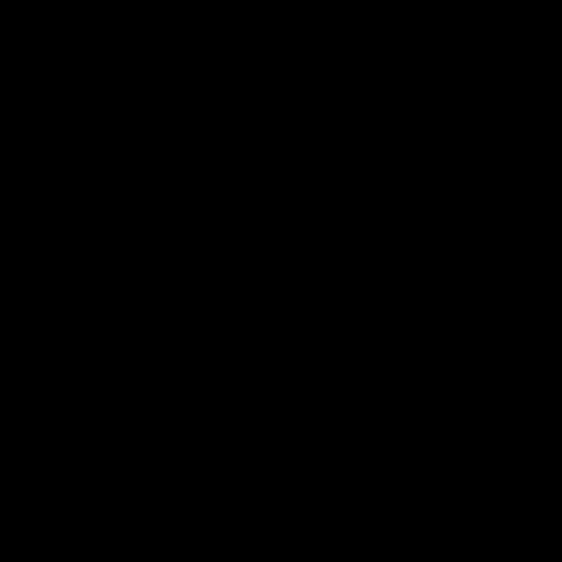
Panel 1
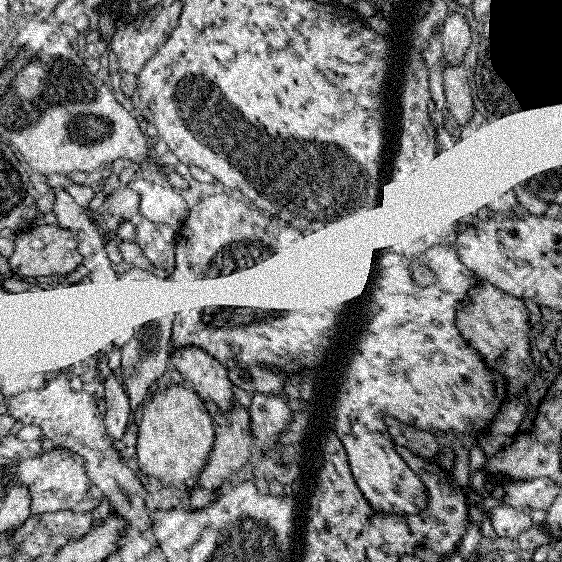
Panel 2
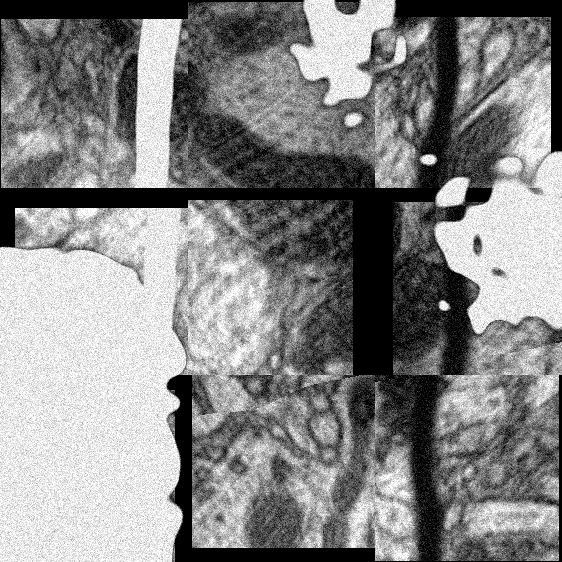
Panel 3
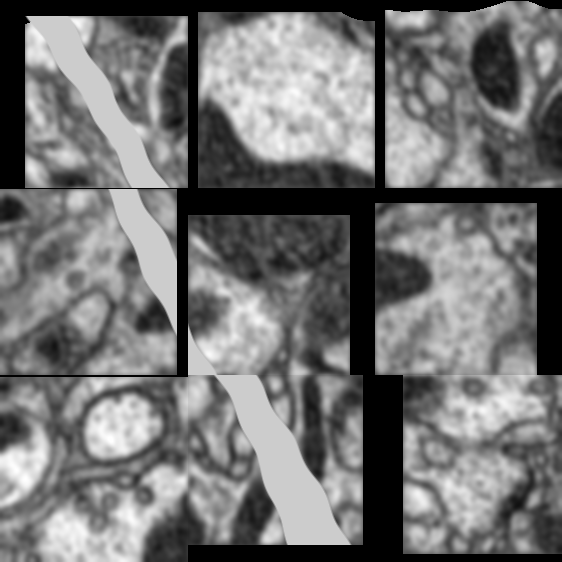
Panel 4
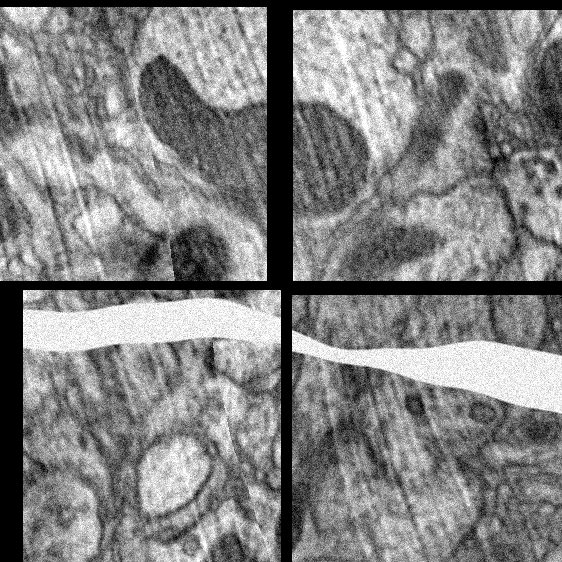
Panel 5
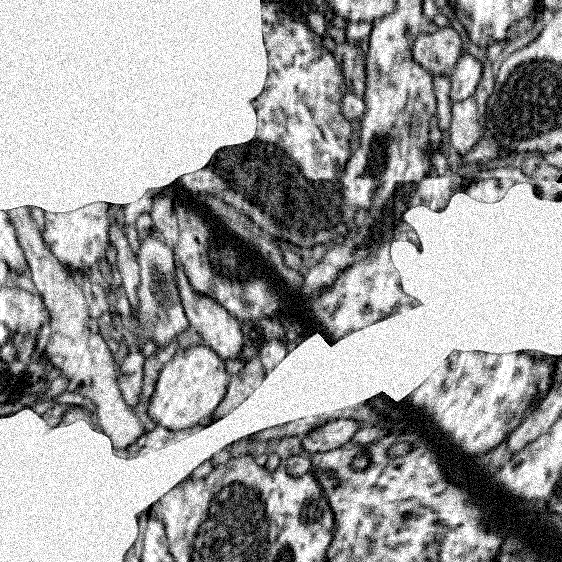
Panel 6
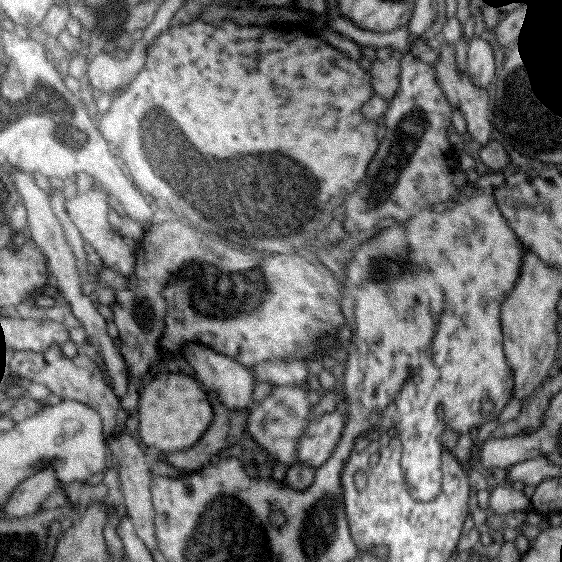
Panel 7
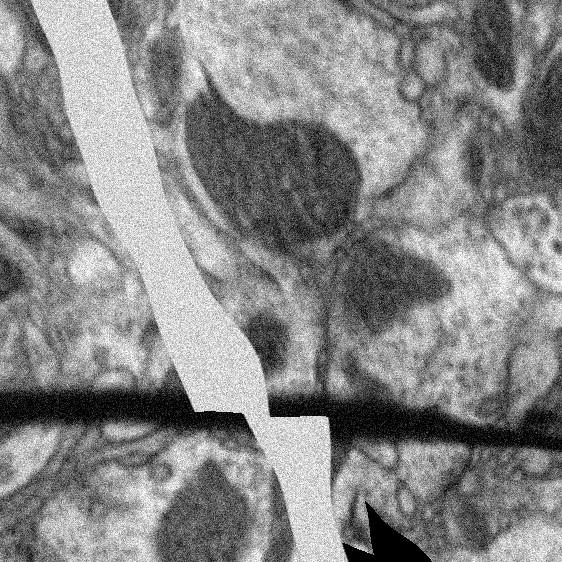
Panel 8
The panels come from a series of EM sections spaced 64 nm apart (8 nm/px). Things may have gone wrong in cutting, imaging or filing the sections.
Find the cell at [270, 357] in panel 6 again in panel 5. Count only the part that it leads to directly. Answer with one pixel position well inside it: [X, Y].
[257, 432]

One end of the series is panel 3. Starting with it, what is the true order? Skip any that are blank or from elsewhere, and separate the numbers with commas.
3, 4, 8, 5, 7, 2, 6

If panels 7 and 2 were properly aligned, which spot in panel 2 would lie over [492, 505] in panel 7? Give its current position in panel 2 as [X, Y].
[504, 527]

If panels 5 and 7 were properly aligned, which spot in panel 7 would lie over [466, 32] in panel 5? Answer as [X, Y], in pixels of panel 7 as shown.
[431, 69]

